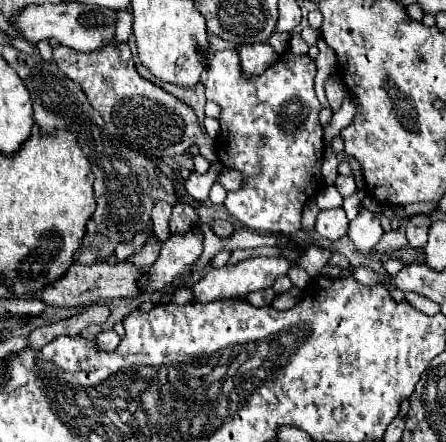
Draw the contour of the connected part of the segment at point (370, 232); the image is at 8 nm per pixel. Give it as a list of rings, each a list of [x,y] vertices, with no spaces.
[[[367,207],[359,209],[359,215],[349,223],[349,237],[353,239],[355,247],[359,249],[373,249],[375,243],[381,239],[383,227],[375,213]]]

